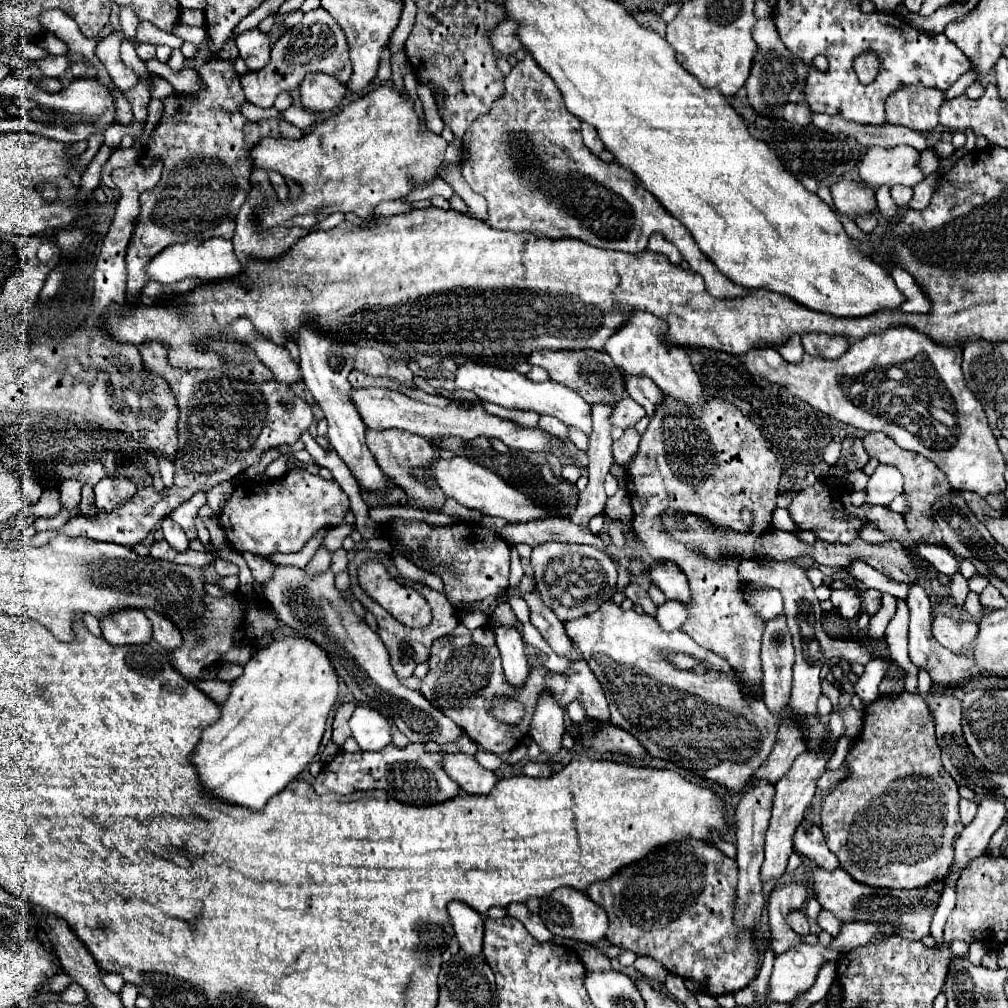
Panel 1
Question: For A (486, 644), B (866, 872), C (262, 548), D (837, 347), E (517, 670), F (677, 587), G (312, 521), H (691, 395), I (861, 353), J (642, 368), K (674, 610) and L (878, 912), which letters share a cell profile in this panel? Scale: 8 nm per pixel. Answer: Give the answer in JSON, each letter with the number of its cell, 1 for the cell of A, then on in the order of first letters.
{"A":1,"B":2,"C":3,"D":4,"E":5,"F":6,"G":3,"H":7,"I":8,"J":7,"K":9,"L":10}

